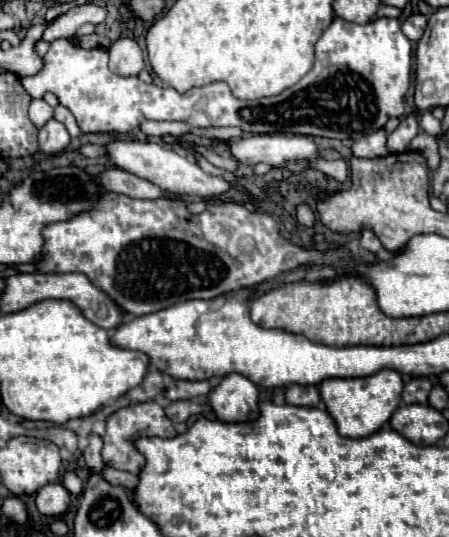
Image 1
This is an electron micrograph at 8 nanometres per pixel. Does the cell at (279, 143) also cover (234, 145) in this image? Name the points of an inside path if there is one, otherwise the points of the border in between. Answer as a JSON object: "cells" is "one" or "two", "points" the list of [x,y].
{"cells":"one","points":[[257,143]]}

